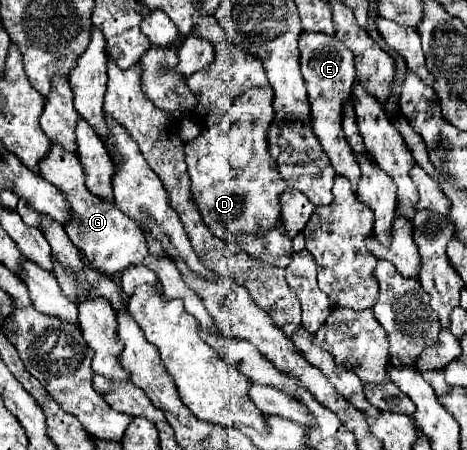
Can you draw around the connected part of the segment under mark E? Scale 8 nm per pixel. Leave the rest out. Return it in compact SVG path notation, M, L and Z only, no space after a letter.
M302 31L300 39L300 65L302 65L302 75L308 87L308 101L310 101L310 123L314 135L320 139L322 147L326 149L326 155L330 157L334 169L342 175L346 175L354 189L358 187L358 163L354 161L354 155L350 151L350 145L344 137L342 131L342 115L346 101L350 97L350 87L356 77L354 69L354 55L348 47L342 45L342 41L336 35L328 33L312 33L312 31Z

